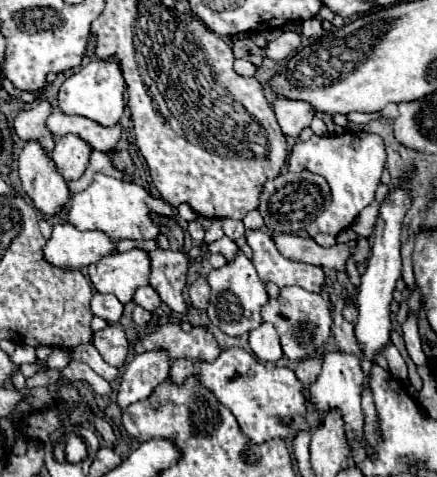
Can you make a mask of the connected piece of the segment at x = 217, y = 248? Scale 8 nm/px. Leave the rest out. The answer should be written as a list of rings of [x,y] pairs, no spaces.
[[[223,236],[221,240],[215,240],[215,242],[211,242],[211,244],[207,244],[207,250],[211,252],[211,254],[215,254],[215,252],[219,252],[219,254],[223,254],[227,260],[231,260],[233,256],[235,256],[235,250],[237,250],[237,244],[235,242],[231,242],[227,236]]]

